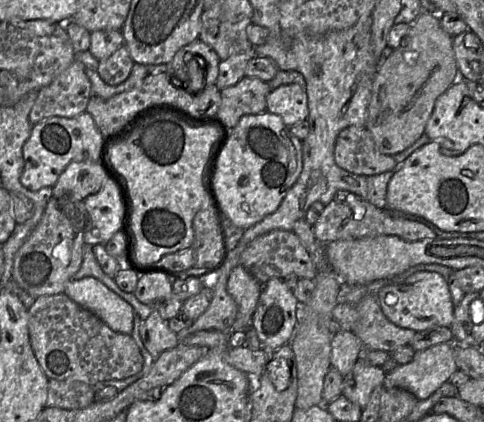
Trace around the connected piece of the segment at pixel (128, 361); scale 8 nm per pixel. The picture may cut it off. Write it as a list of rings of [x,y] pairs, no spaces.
[[[64,293],[36,298],[28,310],[28,332],[34,355],[48,379],[80,381],[94,386],[98,382],[128,378],[140,372],[143,366],[143,357],[131,335],[111,330],[95,314]]]

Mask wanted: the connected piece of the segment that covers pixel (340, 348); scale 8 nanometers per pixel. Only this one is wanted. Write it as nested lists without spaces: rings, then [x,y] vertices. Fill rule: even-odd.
[[[351,331],[337,332],[331,341],[331,366],[347,375],[361,357],[364,345]]]

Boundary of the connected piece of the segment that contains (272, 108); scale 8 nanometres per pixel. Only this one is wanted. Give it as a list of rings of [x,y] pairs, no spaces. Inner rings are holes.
[[[297,83],[272,89],[267,97],[266,111],[279,115],[288,127],[307,120],[309,106],[306,89]]]

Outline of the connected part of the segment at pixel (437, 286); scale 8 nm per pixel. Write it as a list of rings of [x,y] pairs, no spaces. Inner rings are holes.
[[[415,272],[402,283],[383,286],[377,295],[385,316],[399,327],[423,331],[436,326],[451,327],[454,321],[455,305],[448,281],[437,272]]]

